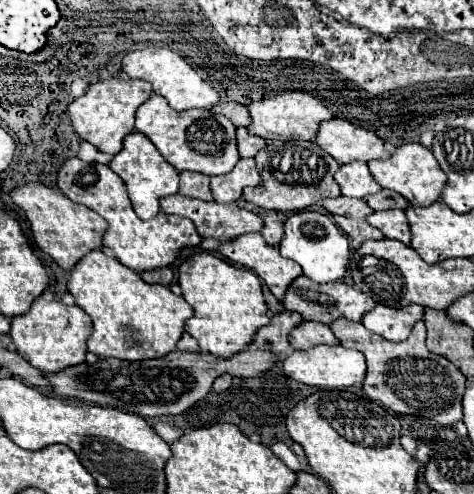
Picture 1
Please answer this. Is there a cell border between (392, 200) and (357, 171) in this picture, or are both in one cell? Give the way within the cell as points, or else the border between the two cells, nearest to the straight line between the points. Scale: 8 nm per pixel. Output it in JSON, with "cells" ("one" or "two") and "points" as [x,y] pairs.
{"cells":"two","points":[[363,199],[366,195],[379,193],[383,188]]}

